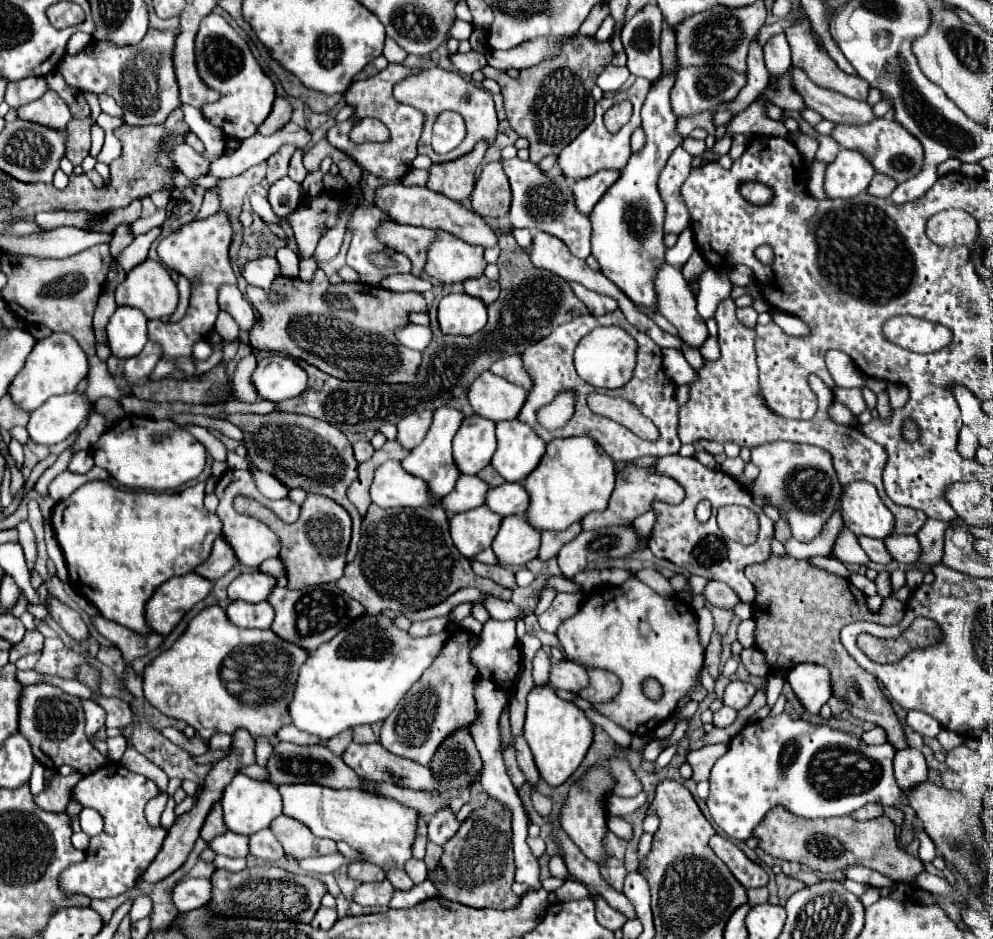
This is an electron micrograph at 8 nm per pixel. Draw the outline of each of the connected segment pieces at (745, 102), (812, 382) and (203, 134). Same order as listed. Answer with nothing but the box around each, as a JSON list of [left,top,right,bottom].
[[724,37,768,114],[678,297,928,535],[180,103,224,161]]

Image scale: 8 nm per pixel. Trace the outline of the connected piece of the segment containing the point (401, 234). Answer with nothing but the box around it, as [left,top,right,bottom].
[378,221,436,277]

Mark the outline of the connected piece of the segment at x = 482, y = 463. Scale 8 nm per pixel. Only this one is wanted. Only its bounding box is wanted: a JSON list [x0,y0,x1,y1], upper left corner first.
[454,415,498,475]

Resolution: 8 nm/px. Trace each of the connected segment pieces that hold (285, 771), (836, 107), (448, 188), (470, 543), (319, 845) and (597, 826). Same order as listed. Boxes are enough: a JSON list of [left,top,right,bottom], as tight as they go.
[[266,743,362,789],[792,67,874,125],[428,143,486,201],[450,505,502,559],[270,815,338,859],[560,769,612,861]]

